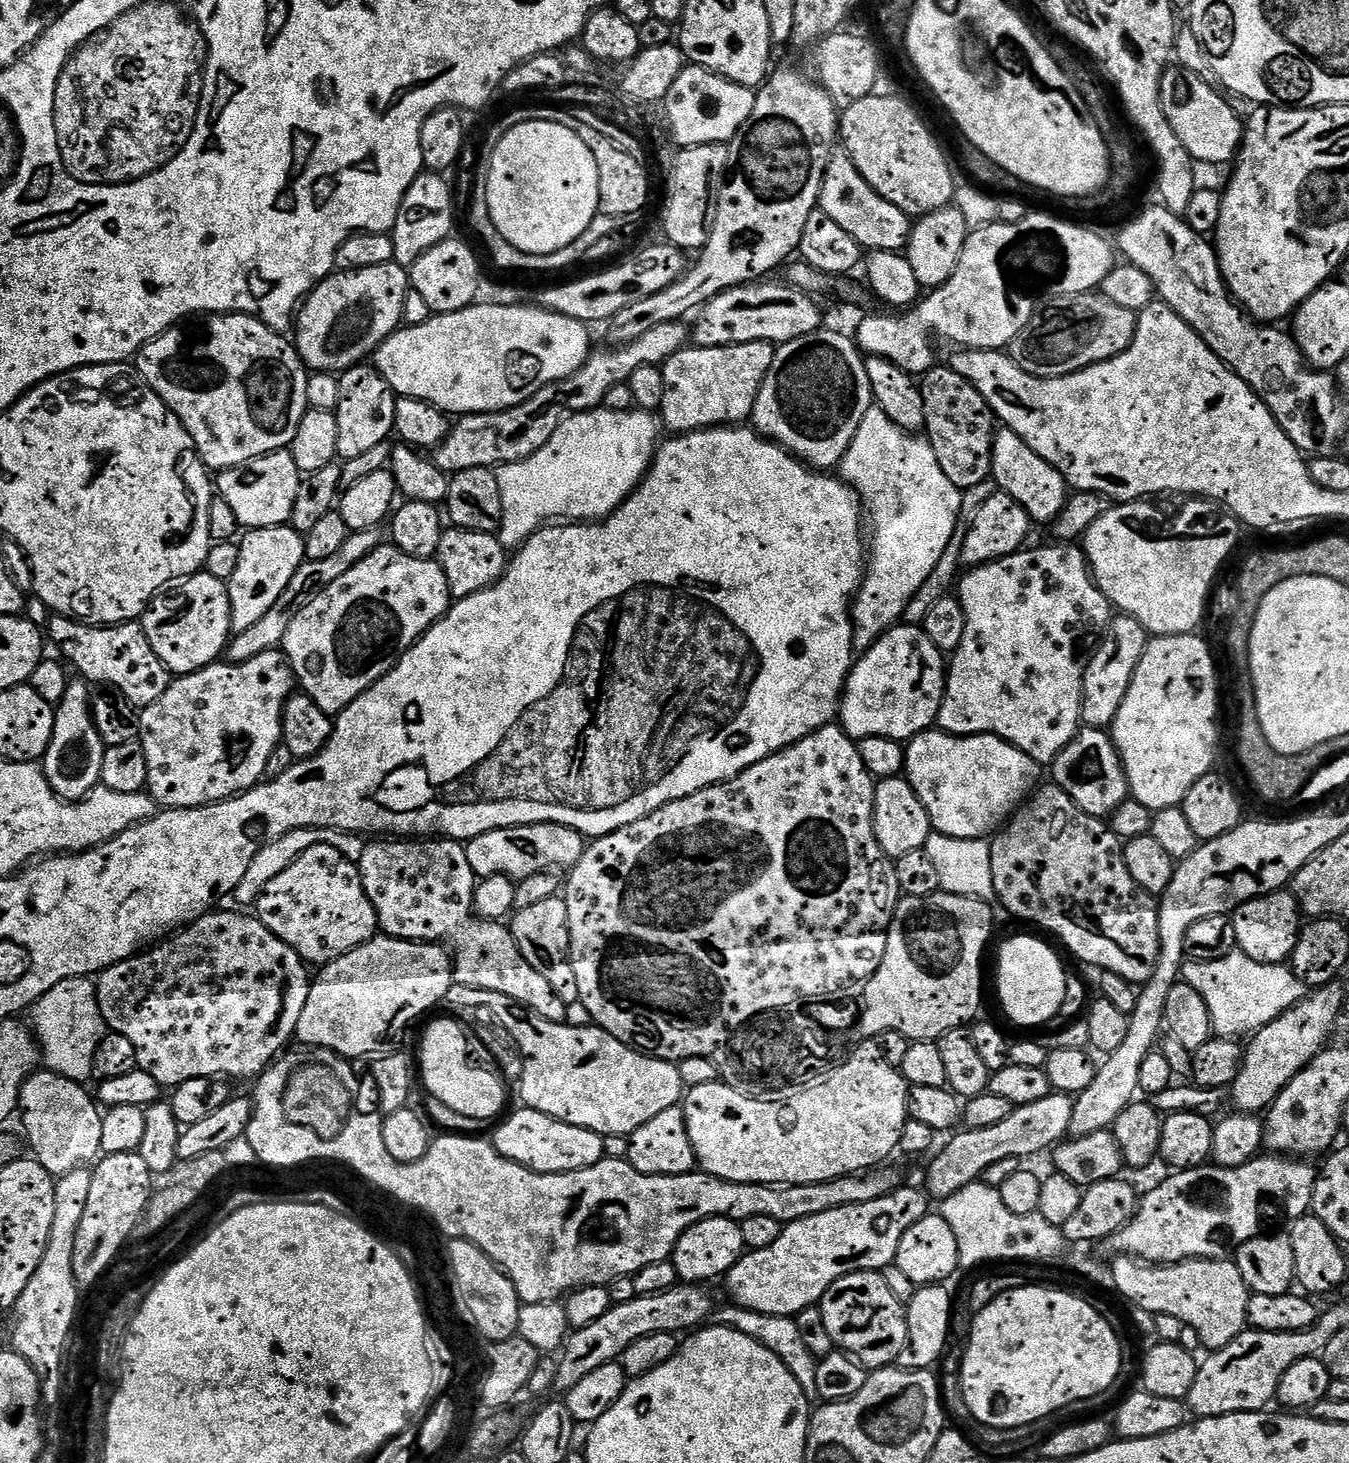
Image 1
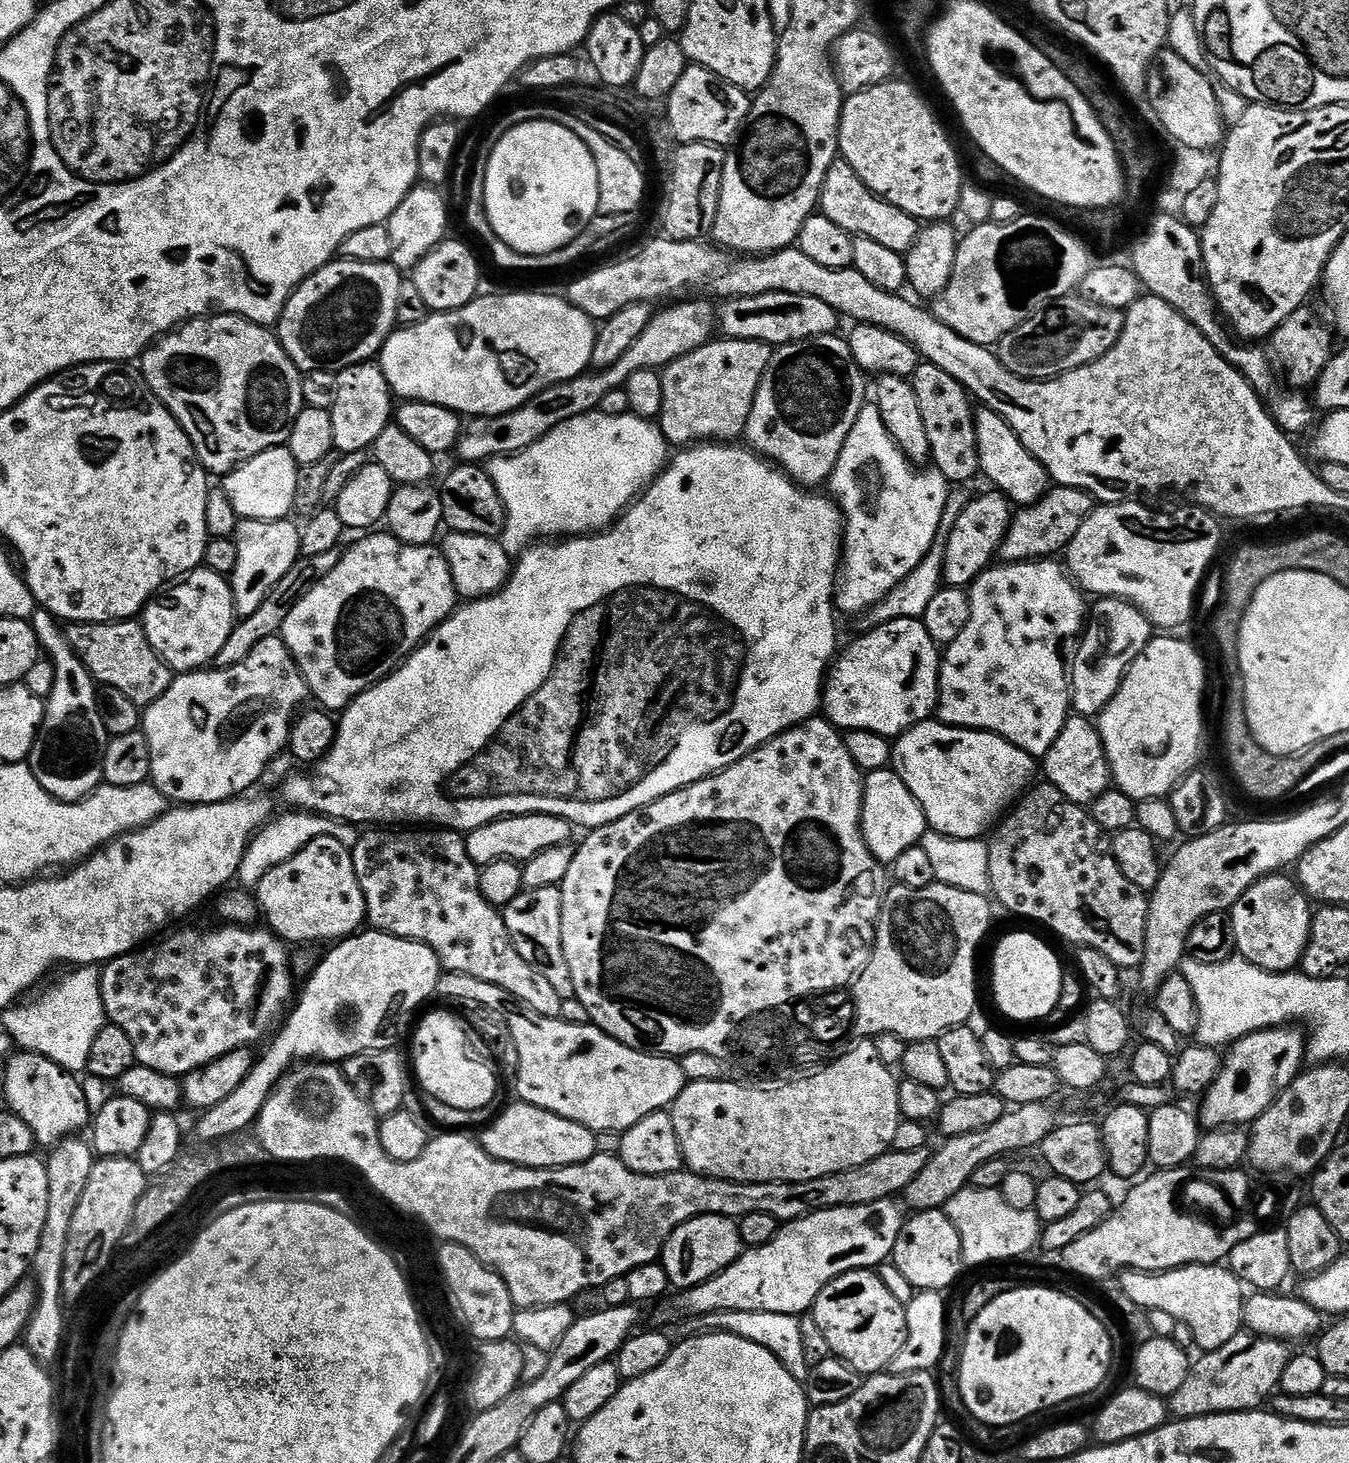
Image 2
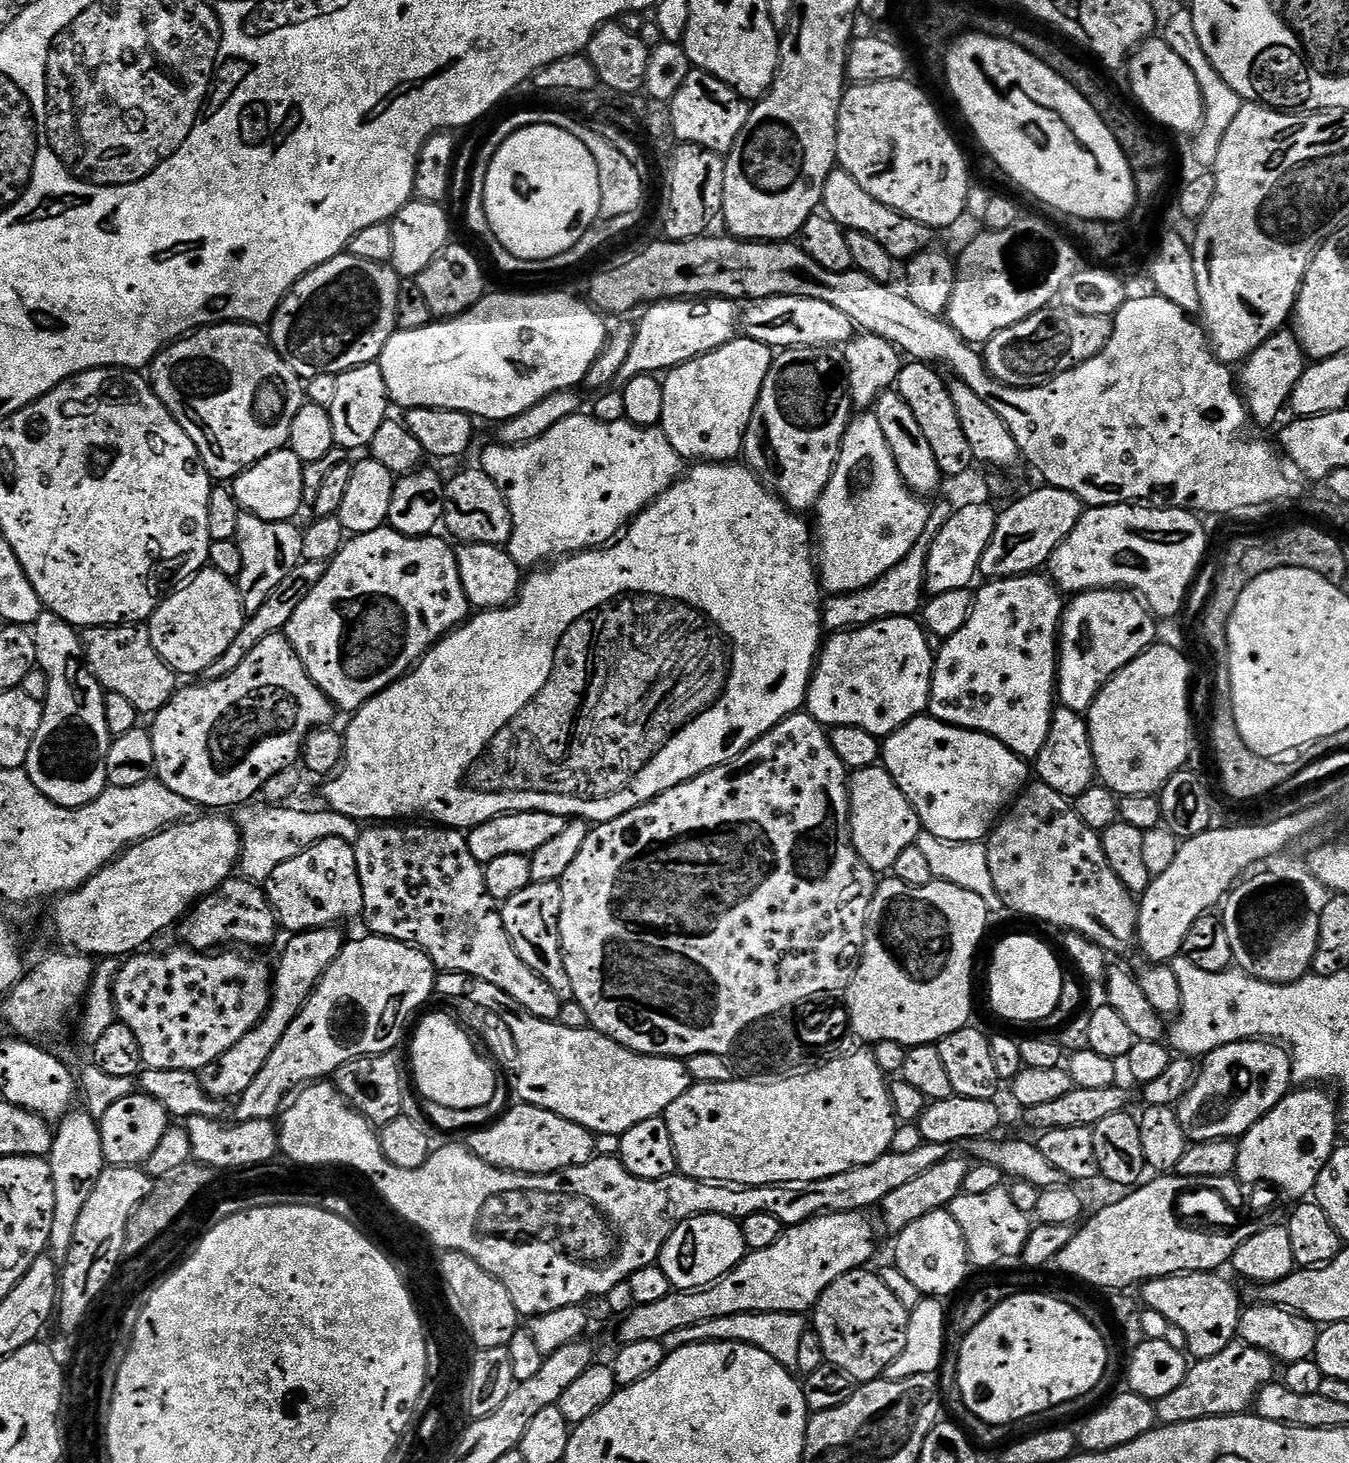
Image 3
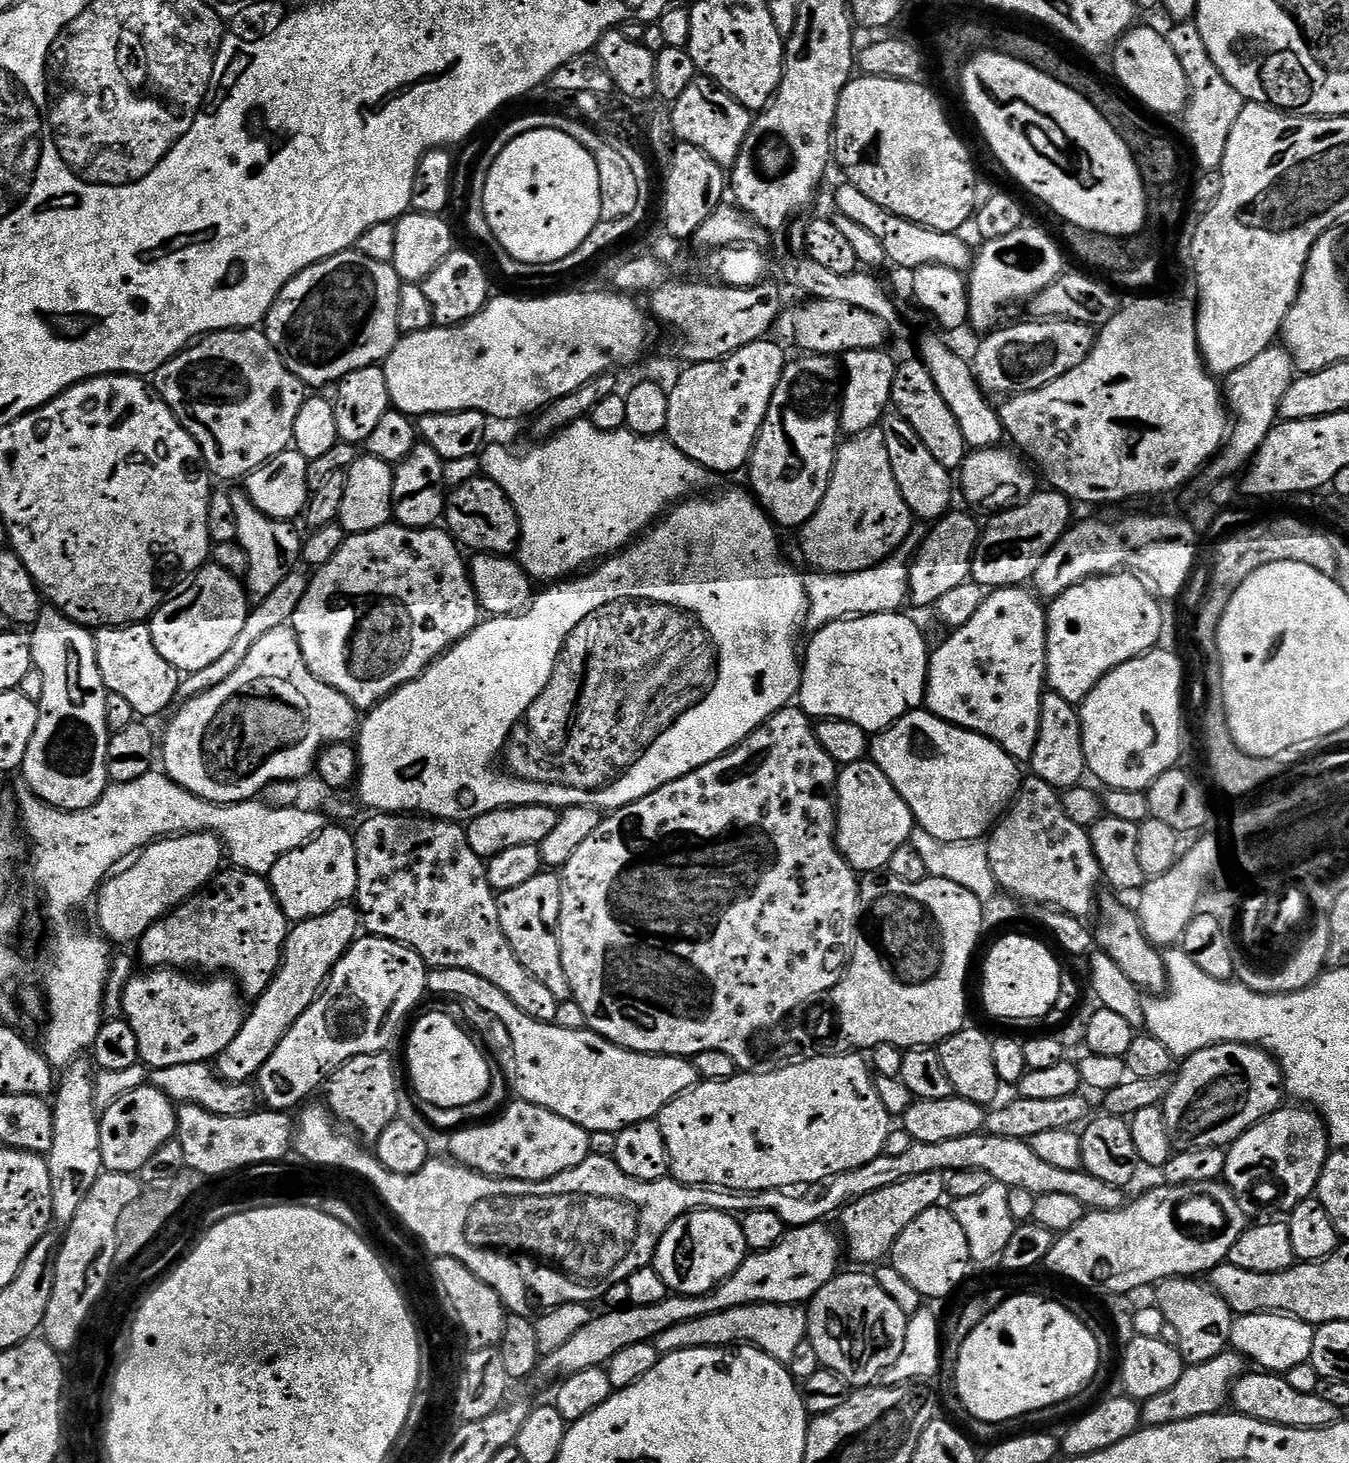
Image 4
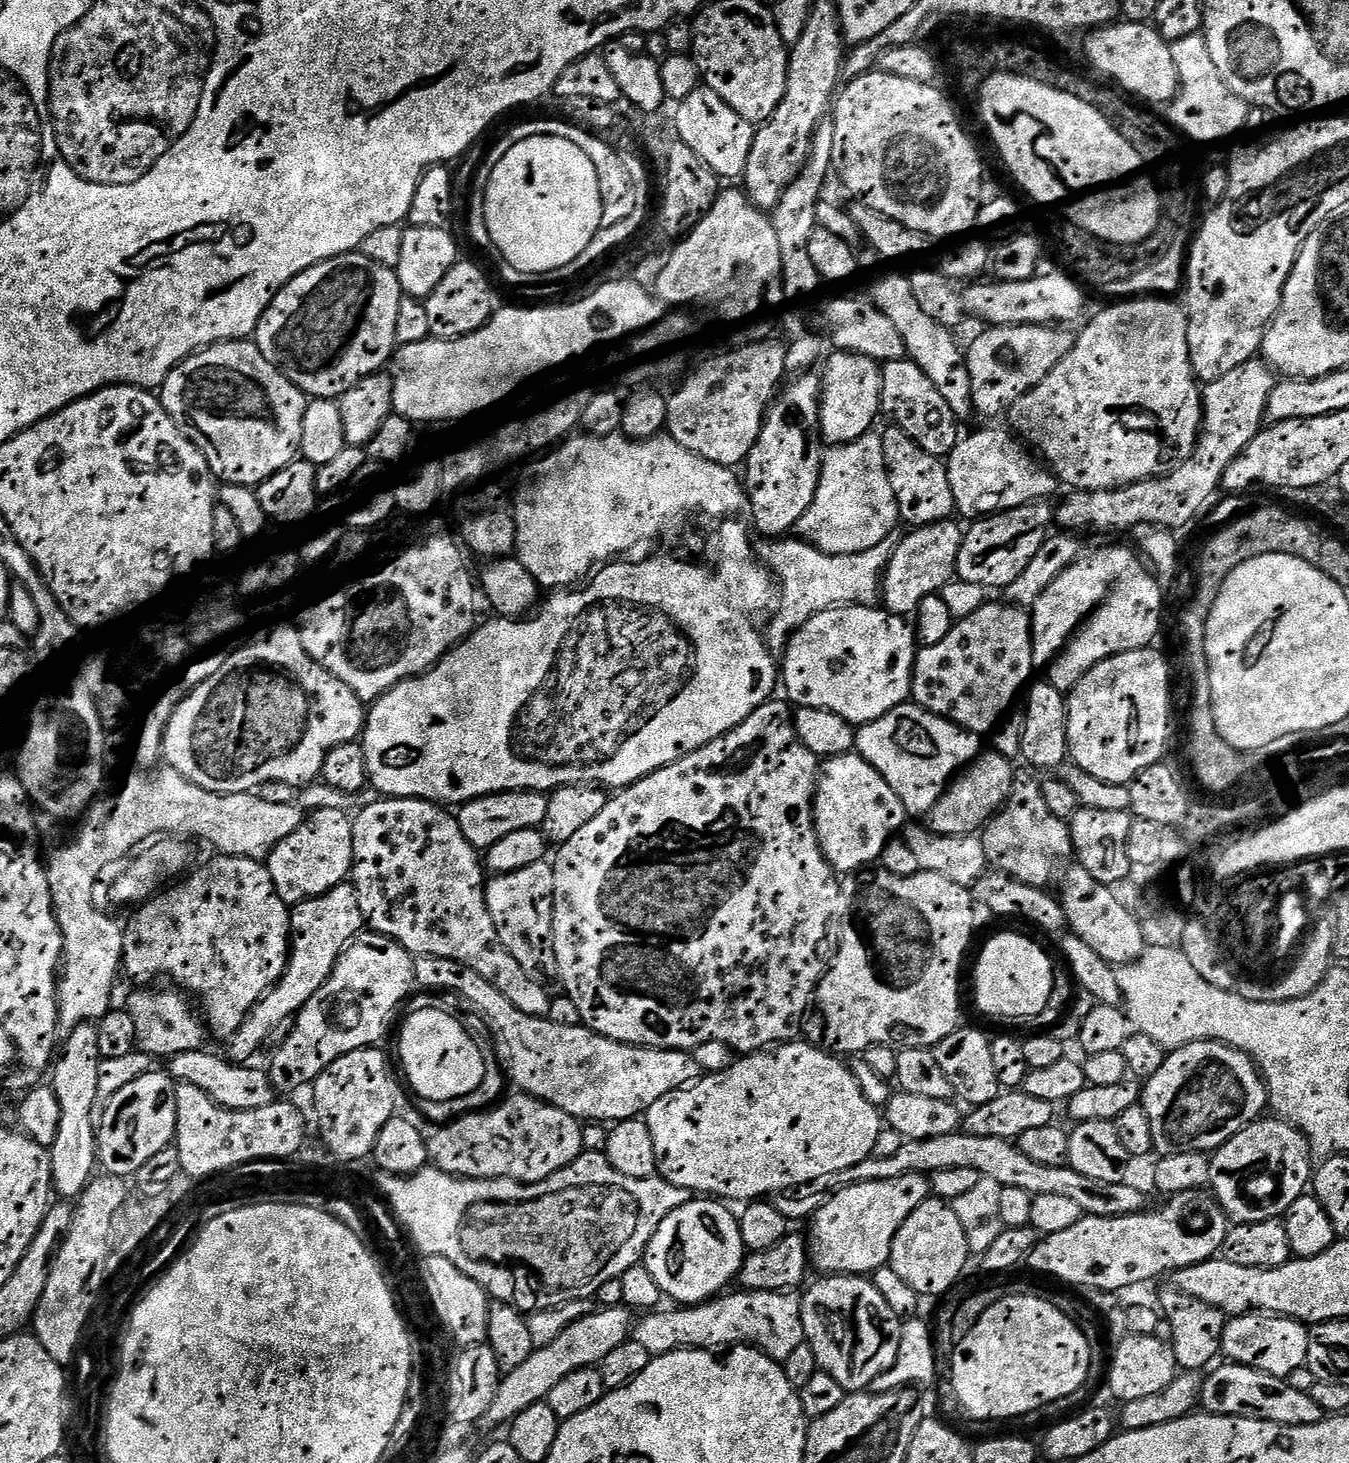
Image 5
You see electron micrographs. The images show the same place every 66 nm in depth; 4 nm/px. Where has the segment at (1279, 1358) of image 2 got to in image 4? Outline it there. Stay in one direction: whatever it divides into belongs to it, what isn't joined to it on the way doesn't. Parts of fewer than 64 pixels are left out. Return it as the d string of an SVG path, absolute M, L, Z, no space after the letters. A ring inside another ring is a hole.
M1231 1350L1224 1352L1218 1358L1210 1358L1210 1362L1185 1367L1182 1378L1178 1378L1178 1382L1174 1382L1170 1390L1162 1390L1162 1394L1143 1401L1143 1423L1149 1428L1157 1428L1174 1422L1186 1422L1190 1418L1223 1413L1229 1403L1233 1388L1240 1383L1245 1372L1244 1357L1239 1352Z

